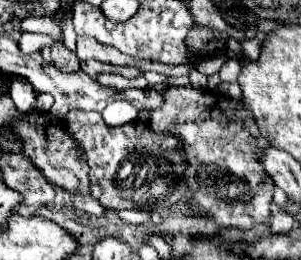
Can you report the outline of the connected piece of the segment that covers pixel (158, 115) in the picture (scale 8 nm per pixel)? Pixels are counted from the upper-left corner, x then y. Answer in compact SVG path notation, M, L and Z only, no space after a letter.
M192 86L166 88L162 98L162 106L150 110L150 130L182 142L180 152L186 156L184 182L192 192L192 214L238 230L268 224L272 216L274 182L264 174L260 154L268 150L270 144L260 134L242 98L228 98Z

